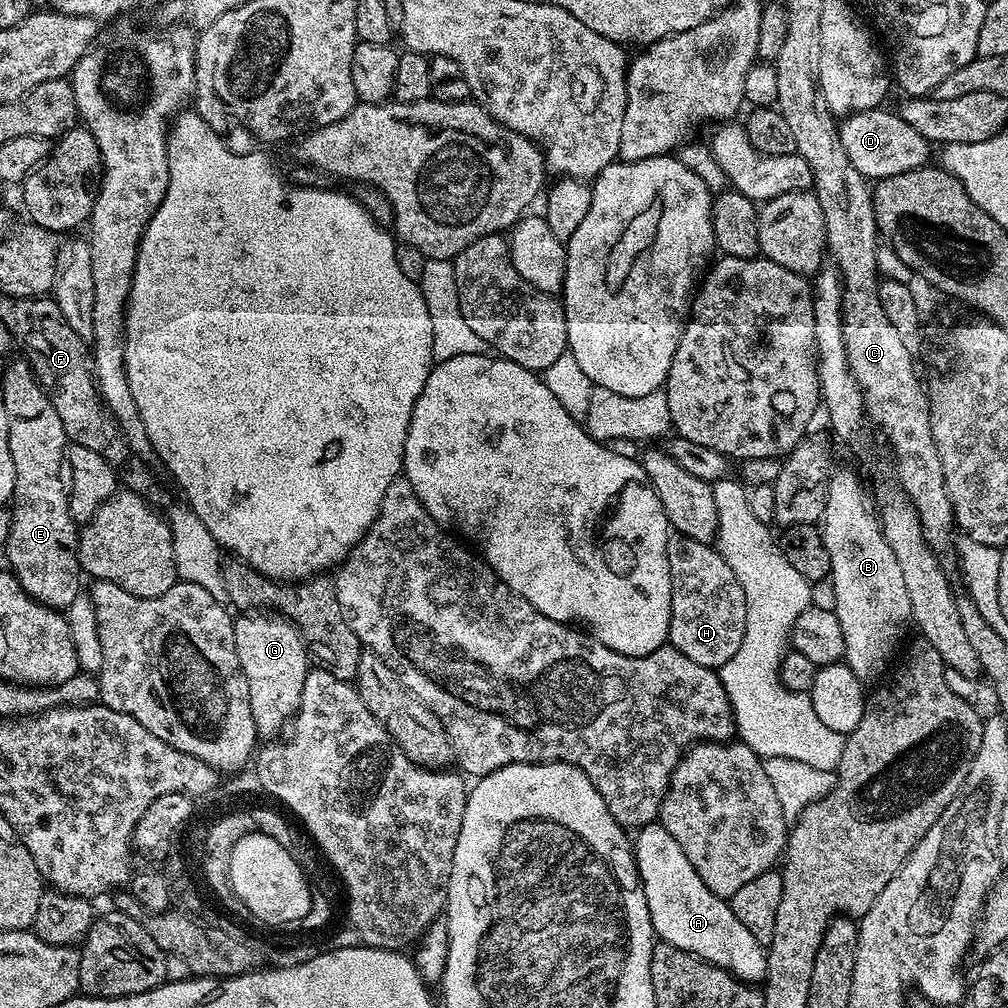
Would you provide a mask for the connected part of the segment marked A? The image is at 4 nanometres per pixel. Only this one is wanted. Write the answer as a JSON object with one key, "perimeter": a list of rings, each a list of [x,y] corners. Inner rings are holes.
{"perimeter":[[[658,822],[650,823],[645,828],[639,829],[634,836],[634,855],[636,857],[636,870],[640,874],[640,884],[644,887],[644,893],[646,894],[646,906],[650,910],[653,933],[663,943],[670,946],[678,946],[678,950],[686,950],[690,955],[698,957],[699,960],[718,966],[722,970],[729,972],[731,976],[735,976],[737,980],[743,980],[746,984],[759,985],[764,977],[768,975],[768,954],[765,945],[760,944],[758,938],[754,938],[754,934],[750,934],[750,930],[746,930],[746,926],[742,926],[742,922],[738,922],[738,918],[734,918],[734,910],[731,903],[723,896],[715,896],[706,886],[706,882],[702,882],[702,878],[698,878],[694,866],[690,866],[686,854],[682,854],[682,846],[678,846],[678,842],[674,842],[674,838],[670,838],[668,831]]]}

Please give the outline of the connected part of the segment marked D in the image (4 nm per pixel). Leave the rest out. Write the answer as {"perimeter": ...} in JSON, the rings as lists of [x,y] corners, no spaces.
{"perimeter":[[[871,108],[869,111],[851,113],[843,119],[838,128],[840,145],[854,164],[854,168],[868,180],[884,179],[906,173],[911,169],[925,167],[929,163],[931,143],[919,134],[918,130],[902,121],[897,113],[886,111],[886,108]]]}

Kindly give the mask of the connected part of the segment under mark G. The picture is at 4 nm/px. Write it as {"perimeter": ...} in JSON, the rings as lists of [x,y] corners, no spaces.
{"perimeter":[[[252,610],[235,617],[234,646],[238,650],[238,662],[248,679],[256,735],[260,738],[279,737],[296,715],[302,698],[302,686],[310,671],[310,657],[304,639],[300,637],[300,629],[279,614]]]}

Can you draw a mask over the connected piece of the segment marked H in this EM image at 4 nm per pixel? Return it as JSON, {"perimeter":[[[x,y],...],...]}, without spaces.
{"perimeter":[[[673,531],[669,535],[666,558],[670,562],[672,579],[668,644],[700,666],[719,669],[734,656],[734,650],[738,650],[742,642],[746,622],[746,598],[742,594],[742,586],[738,586],[738,578],[734,578],[734,570],[726,566],[726,562],[720,558],[719,552],[712,544],[703,544],[682,532]]]}

